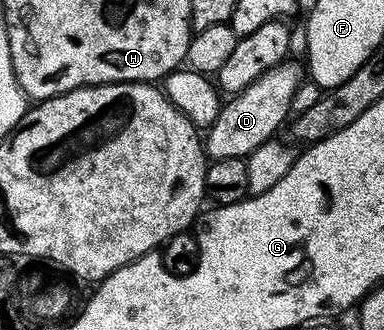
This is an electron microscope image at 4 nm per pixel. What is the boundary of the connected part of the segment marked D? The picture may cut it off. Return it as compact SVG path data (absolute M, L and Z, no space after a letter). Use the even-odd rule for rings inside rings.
M284 61L278 63L273 69L261 73L253 85L244 91L232 94L231 99L220 106L217 121L206 128L205 150L208 160L237 157L246 159L253 154L262 143L276 138L280 134L279 126L288 122L292 114L294 94L305 80L305 67L302 62L291 63Z

